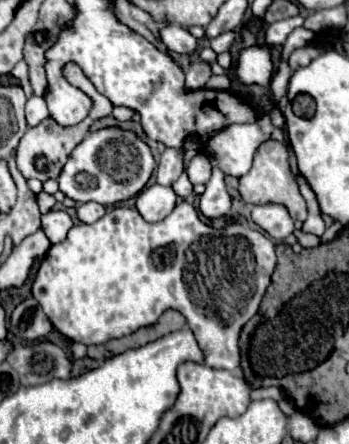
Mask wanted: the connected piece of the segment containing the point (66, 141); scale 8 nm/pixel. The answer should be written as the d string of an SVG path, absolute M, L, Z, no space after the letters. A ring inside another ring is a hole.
M78 73L78 75L74 77L74 85L82 85L82 91L92 97L94 107L92 107L90 115L88 115L84 121L80 121L78 125L74 125L74 127L58 127L58 123L52 121L50 117L44 119L44 121L42 121L40 125L36 125L36 127L28 127L28 131L24 133L24 137L20 139L20 145L18 145L18 149L16 149L16 163L18 163L20 173L22 173L26 179L40 179L42 183L48 181L48 179L58 179L58 177L60 177L60 171L64 169L64 163L68 161L68 155L74 151L76 145L80 145L80 143L84 141L84 135L90 131L90 127L92 127L98 119L104 119L104 117L108 117L108 115L112 113L112 103L110 103L106 97L102 97L102 95L94 89L94 85L92 85L82 73Z

